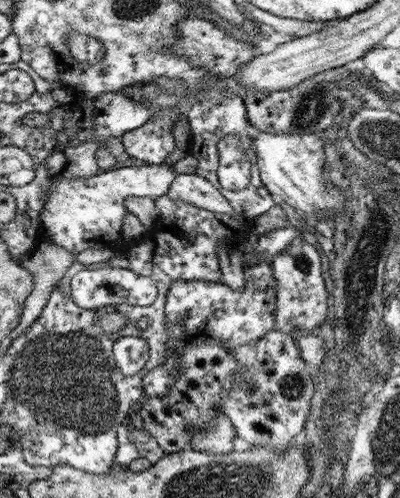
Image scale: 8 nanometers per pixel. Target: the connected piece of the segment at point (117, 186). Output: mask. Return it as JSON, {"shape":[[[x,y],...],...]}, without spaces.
{"shape":[[[139,163],[116,170],[104,170],[97,175],[55,181],[40,212],[39,230],[44,229],[44,238],[40,240],[60,246],[71,254],[93,247],[111,251],[122,242],[123,219],[128,211],[124,200],[128,196],[151,197],[155,200],[168,194],[175,179],[173,168],[166,163]]]}

